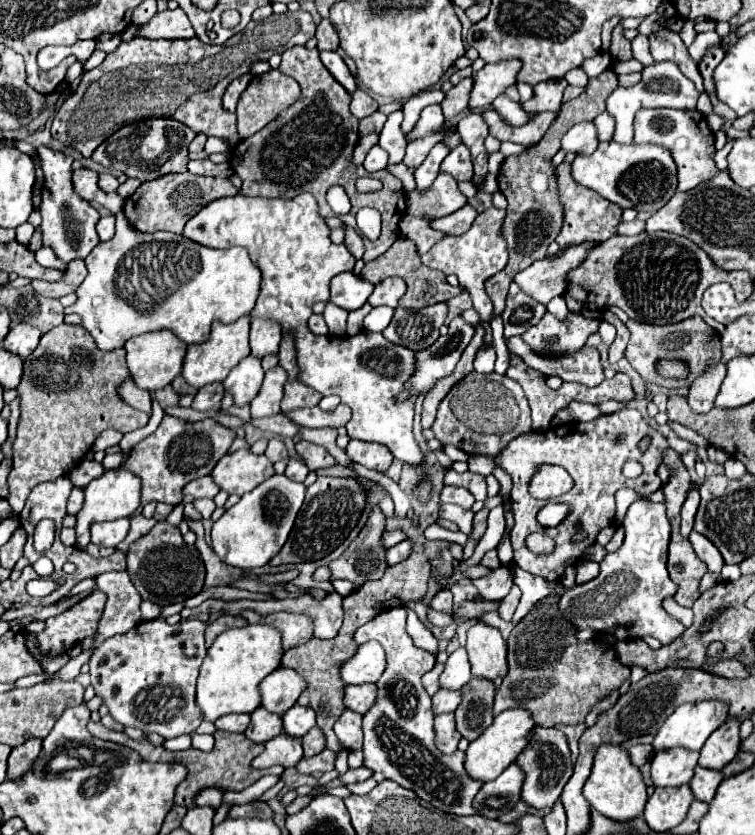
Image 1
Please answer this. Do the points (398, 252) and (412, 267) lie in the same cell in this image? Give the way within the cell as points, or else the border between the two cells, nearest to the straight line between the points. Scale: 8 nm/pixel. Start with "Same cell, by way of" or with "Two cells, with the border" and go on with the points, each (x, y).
Same cell, by way of (406, 260)

